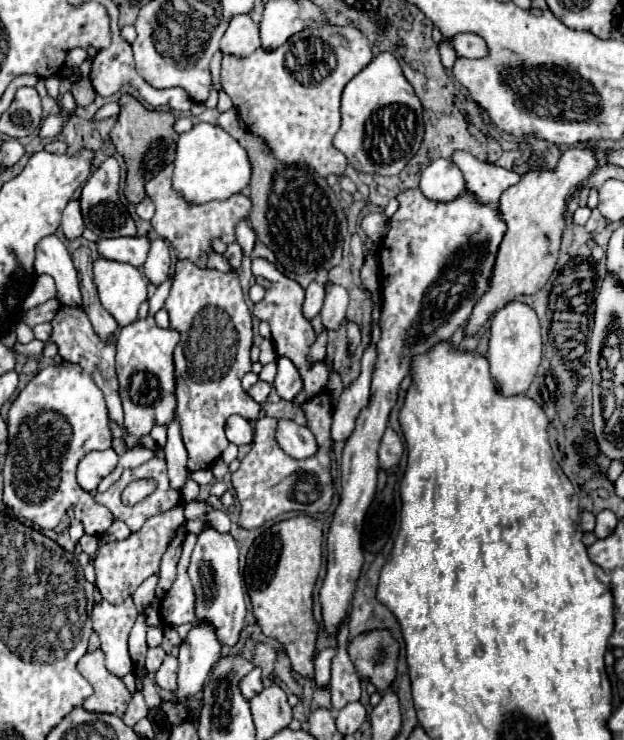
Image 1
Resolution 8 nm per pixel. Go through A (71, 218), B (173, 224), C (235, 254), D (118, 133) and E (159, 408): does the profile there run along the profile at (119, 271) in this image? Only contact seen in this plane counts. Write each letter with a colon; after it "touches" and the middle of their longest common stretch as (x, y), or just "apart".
A: apart
B: apart
C: apart
D: apart
E: touches (129, 323)

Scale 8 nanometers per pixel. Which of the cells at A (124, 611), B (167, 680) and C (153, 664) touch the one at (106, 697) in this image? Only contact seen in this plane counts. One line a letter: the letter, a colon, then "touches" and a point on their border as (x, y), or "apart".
A: touches (107, 668)
B: apart
C: apart

